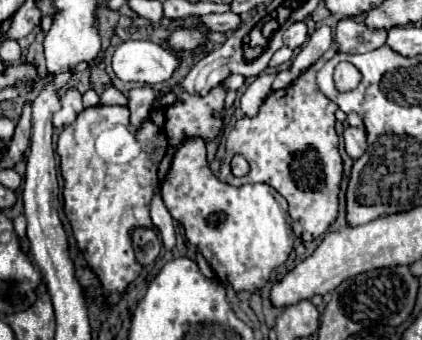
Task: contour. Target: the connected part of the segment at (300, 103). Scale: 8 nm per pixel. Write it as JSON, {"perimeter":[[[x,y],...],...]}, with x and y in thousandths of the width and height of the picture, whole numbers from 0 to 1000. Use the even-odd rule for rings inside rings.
{"perimeter":[[[787,121],[787,138],[758,168],[758,179],[749,179],[735,203],[725,203],[697,238],[697,250],[664,262],[664,268],[645,268],[626,291],[607,344],[578,344],[578,350],[559,356],[559,368],[550,374],[550,385],[536,403],[536,462],[526,468],[526,491],[521,491],[521,515],[517,515],[517,526],[526,538],[540,538],[540,544],[635,538],[640,550],[649,550],[682,591],[682,626],[692,638],[692,674],[697,674],[701,697],[711,697],[716,709],[744,709],[744,703],[763,697],[801,632],[801,574],[806,574],[806,532],[810,532],[810,497],[815,497],[810,462],[801,444],[806,409],[801,409],[801,391],[791,385],[791,368],[796,368],[791,332],[801,326],[801,315],[749,256],[754,203],[796,150],[801,150],[801,132],[796,132],[796,121]],[[555,456],[583,462],[583,474],[592,479],[588,515],[578,515],[578,521],[550,515],[545,474]]]}

